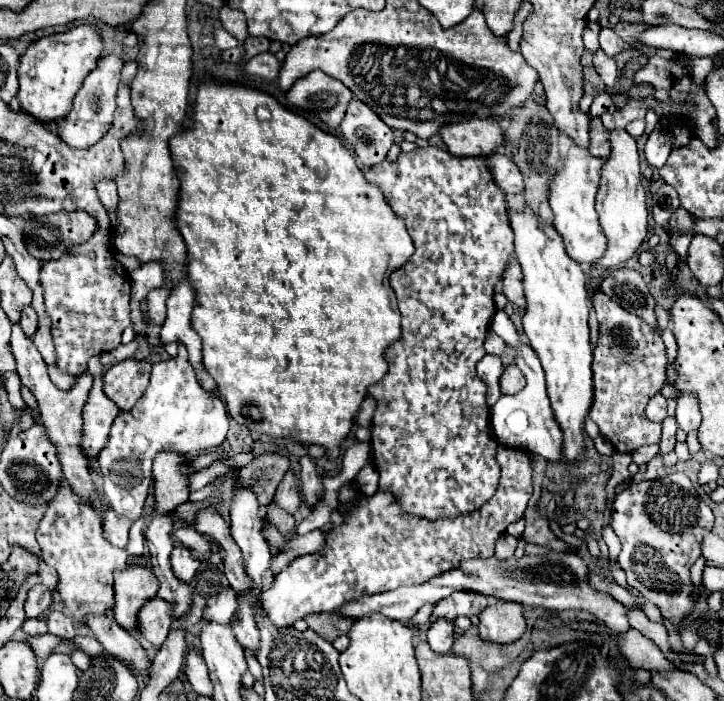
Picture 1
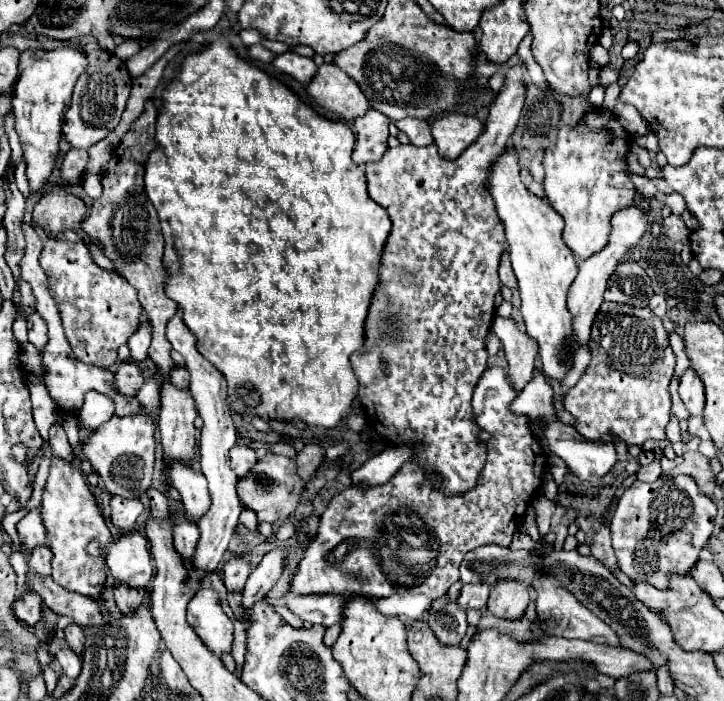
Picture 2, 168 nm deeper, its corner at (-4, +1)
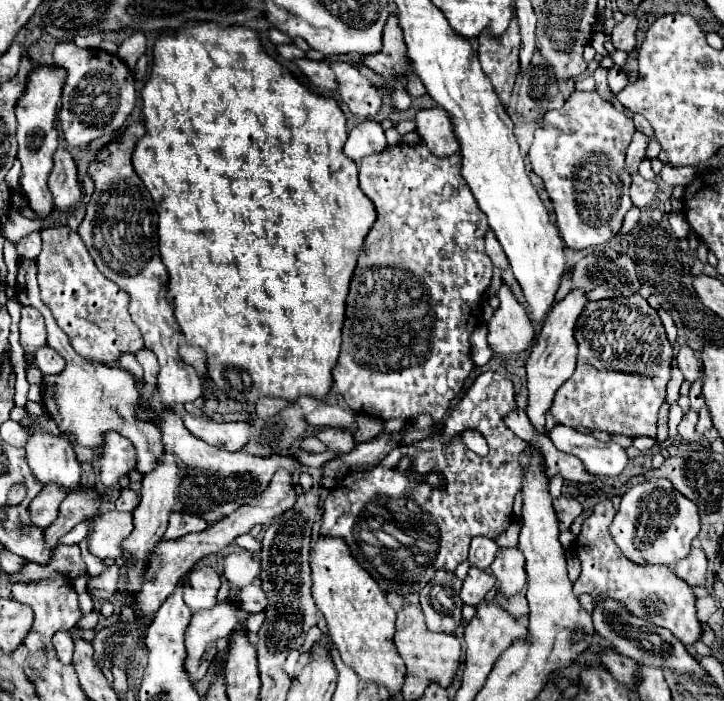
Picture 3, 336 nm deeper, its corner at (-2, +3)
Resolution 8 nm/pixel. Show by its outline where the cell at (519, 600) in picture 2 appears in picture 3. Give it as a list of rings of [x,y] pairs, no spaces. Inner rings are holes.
[[[500,547],[490,569],[496,575],[500,591],[502,591],[504,597],[516,595],[526,585],[524,555],[518,547],[510,547],[510,549]]]

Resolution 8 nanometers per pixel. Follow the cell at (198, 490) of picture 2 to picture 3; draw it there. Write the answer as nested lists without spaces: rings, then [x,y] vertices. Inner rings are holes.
[[[24,259],[18,265],[16,297],[20,299],[22,305],[36,307],[42,313],[48,329],[48,345],[66,359],[66,369],[58,375],[46,375],[42,383],[46,411],[52,419],[56,419],[60,433],[66,435],[68,431],[72,431],[76,435],[78,445],[100,447],[104,441],[104,435],[110,431],[116,431],[134,445],[138,471],[140,473],[150,471],[150,467],[154,467],[154,459],[158,457],[158,451],[162,449],[158,443],[158,427],[154,427],[154,423],[142,423],[134,419],[134,407],[138,401],[134,375],[122,367],[106,367],[102,363],[94,363],[92,359],[86,359],[74,351],[74,347],[70,345],[70,337],[56,325],[52,311],[40,299],[40,289],[36,281],[36,261]]]

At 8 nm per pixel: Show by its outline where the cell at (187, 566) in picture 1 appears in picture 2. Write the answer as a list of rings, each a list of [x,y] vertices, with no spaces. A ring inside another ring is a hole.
[[[188,521],[176,523],[174,545],[176,545],[176,551],[178,551],[186,561],[192,561],[192,557],[194,557],[194,553],[196,553],[198,537],[200,537],[198,525],[188,525]]]

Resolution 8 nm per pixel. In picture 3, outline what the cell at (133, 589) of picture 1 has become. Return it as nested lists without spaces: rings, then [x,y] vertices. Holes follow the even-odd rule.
[[[106,511],[88,521],[88,551],[100,559],[122,557],[120,543],[132,531],[132,513]]]

